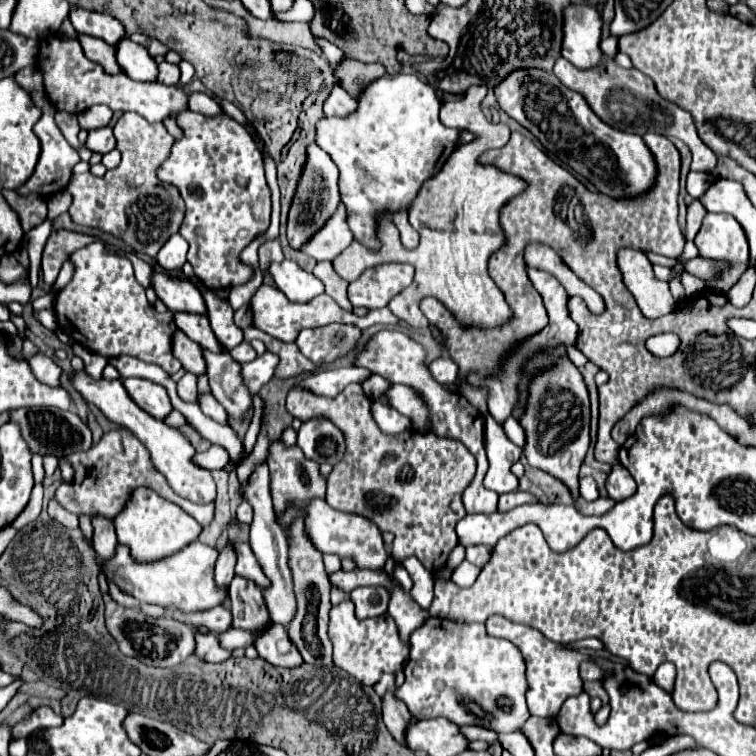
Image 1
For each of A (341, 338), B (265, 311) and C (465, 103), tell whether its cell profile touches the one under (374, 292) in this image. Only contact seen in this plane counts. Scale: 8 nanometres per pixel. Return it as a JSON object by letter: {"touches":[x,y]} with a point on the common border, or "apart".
{"A":"apart","B":{"touches":[377,309]},"C":{"touches":[405,287]}}

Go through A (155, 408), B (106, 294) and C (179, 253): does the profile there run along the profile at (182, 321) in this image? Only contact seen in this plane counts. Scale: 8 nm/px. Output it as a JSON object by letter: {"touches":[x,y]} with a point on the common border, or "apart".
{"A":"apart","B":{"touches":[173,321]},"C":"apart"}

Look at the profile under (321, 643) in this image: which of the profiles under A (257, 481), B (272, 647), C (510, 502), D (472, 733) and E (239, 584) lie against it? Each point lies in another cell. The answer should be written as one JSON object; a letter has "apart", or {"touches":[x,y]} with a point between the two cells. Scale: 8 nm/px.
{"A":{"touches":[292,580]},"B":{"touches":[294,644]},"C":"apart","D":"apart","E":"apart"}

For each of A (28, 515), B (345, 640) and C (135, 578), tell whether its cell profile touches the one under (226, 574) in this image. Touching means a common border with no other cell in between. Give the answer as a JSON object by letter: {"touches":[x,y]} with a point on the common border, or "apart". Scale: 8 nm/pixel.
{"A":"apart","B":"apart","C":{"touches":[213,574]}}

